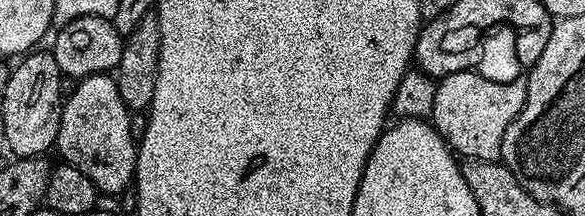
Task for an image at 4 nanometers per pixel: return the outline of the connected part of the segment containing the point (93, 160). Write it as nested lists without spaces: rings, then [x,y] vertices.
[[[110,73],[80,78],[72,94],[66,95],[55,146],[64,163],[85,172],[103,194],[119,194],[132,185],[135,176],[136,135],[131,135],[132,111],[121,100],[119,86]]]

